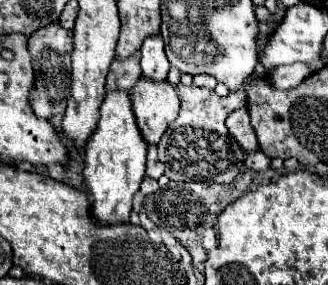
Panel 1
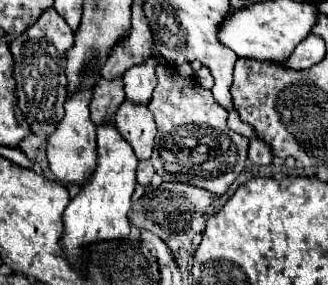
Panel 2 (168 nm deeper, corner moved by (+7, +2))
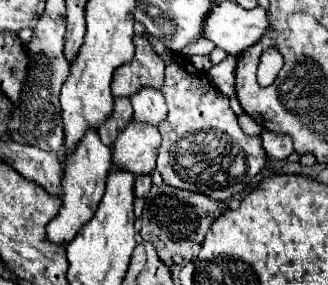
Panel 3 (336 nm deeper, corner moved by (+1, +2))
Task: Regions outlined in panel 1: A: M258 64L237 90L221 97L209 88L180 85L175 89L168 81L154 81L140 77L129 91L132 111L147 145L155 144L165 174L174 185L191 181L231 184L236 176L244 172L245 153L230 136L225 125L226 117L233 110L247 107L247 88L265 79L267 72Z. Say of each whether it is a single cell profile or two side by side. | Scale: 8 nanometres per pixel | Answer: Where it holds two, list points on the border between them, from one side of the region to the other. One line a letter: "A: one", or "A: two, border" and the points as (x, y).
A: two, border (176, 89), (180, 104), (179, 110), (161, 135), (157, 145)

